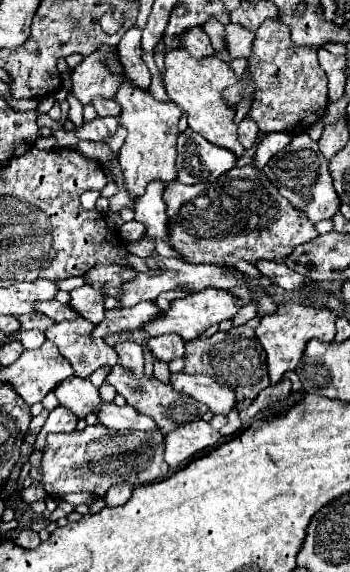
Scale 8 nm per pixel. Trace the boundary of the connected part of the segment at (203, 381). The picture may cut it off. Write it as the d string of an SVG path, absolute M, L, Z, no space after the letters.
M173 373L171 385L175 391L187 393L193 399L205 403L213 413L227 415L237 407L235 391L231 391L225 385L219 385L213 377L207 375L185 375L185 373Z

